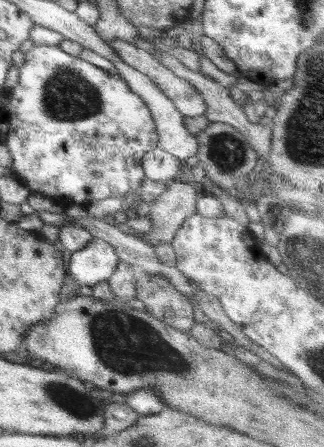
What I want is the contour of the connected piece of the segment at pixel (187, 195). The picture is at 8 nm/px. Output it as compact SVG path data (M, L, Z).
M174 179L167 189L157 196L150 205L149 219L151 230L145 234L146 242L157 247L161 243L170 243L175 237L179 226L191 214L197 214L197 193L192 183L184 185Z

